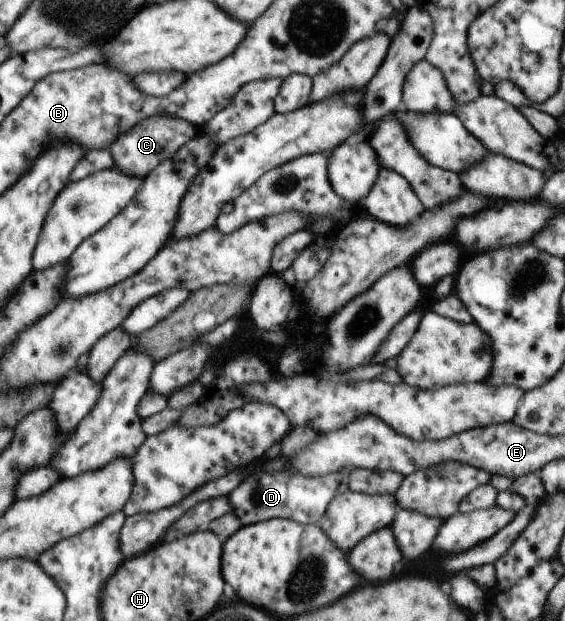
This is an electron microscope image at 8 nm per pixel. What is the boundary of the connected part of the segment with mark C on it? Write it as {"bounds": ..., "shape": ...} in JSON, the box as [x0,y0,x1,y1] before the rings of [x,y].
{"bounds":[108,116,197,179],"shape":[[[152,116],[139,121],[130,131],[122,132],[108,148],[115,161],[115,168],[124,173],[145,179],[149,171],[153,171],[163,159],[171,157],[183,143],[194,139],[197,128],[189,121],[170,116]]]}

